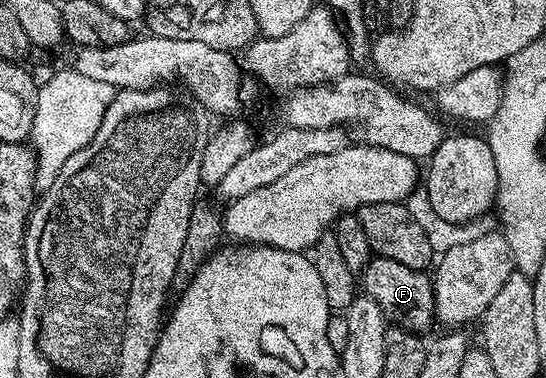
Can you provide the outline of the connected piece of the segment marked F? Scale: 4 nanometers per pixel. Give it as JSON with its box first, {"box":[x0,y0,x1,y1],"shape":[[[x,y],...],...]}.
{"box":[361,255,436,335],"shape":[[[375,255],[362,271],[361,289],[366,296],[375,300],[377,307],[381,307],[392,326],[423,335],[431,321],[436,320],[435,287],[424,270],[405,267],[405,263],[397,263],[397,259]]]}

